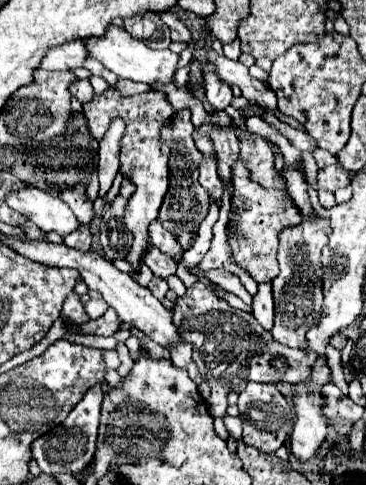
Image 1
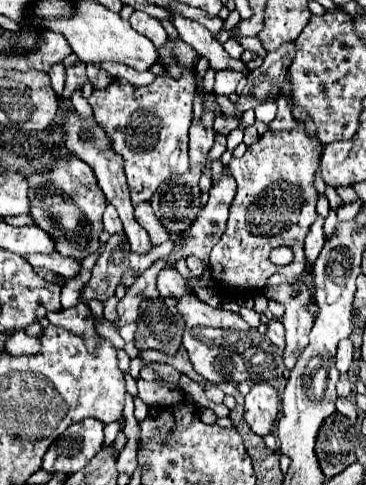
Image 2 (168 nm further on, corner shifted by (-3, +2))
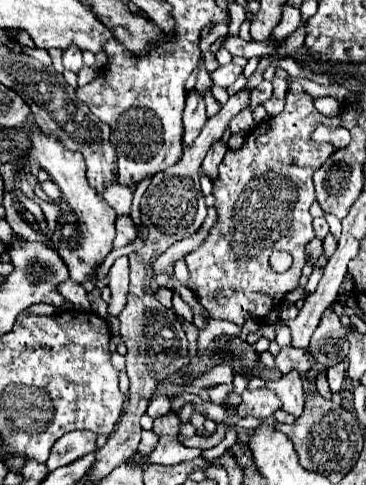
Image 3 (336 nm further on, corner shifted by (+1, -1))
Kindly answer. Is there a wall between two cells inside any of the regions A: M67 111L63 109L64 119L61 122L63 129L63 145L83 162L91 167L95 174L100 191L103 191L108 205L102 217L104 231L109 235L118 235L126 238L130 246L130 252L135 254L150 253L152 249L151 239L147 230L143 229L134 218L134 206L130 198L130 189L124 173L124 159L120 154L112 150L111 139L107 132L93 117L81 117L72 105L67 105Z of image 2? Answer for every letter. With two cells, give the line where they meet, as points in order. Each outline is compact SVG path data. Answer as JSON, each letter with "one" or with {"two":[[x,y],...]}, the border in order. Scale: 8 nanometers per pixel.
{"A":{"two":[[108,203],[116,210],[126,237]]}}

